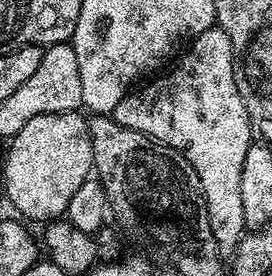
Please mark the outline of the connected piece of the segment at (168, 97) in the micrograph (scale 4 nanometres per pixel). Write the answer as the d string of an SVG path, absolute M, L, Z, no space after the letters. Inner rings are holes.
M219 26L210 27L201 36L195 37L187 48L188 53L161 80L156 80L145 88L137 87L121 98L114 118L120 127L145 132L170 146L175 152L184 154L200 179L200 188L204 192L204 201L212 218L212 233L217 245L224 247L225 244L228 250L232 250L246 232L242 210L242 164L246 162L246 152L254 142L254 129L246 114L242 94L238 94L236 55L228 32Z

